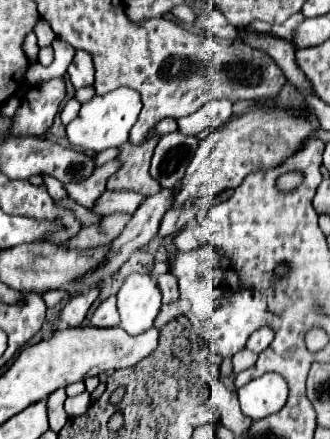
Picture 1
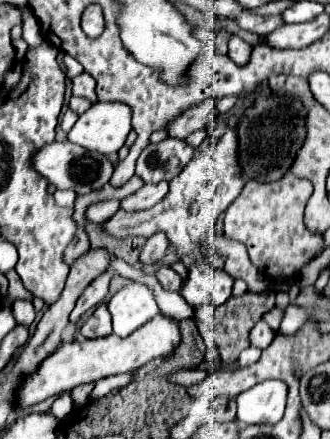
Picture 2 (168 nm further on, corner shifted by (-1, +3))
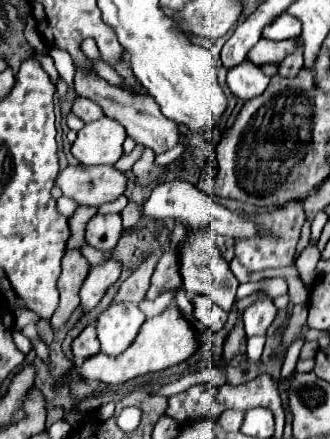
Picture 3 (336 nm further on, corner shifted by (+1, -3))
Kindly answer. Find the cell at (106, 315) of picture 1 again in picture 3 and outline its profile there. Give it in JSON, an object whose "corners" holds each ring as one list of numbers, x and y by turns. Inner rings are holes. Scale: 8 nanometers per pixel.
{"corners":[[89,324,89,326,73,340,73,354,75,354,75,358,79,358,79,360,85,360,85,358,97,354,99,348,101,348,101,344,99,344,97,330,95,330,93,324]]}

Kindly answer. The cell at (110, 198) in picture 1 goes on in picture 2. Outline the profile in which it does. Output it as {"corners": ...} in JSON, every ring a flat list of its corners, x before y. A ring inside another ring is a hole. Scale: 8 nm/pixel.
{"corners":[[159,182,159,184,145,184,141,190,137,190,137,194,127,196,121,202,123,210,145,210,151,208,153,204,161,202,165,198,165,194,169,192,169,182]]}

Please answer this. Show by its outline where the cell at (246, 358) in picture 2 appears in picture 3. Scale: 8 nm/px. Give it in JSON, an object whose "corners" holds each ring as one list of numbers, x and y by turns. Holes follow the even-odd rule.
{"corners":[[253,336,247,340,247,360,249,362,257,362,261,358,263,344,265,344,265,338,261,338,261,336]]}

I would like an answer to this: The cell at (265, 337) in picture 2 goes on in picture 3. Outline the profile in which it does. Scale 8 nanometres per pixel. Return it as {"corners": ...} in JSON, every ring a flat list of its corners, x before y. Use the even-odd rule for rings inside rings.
{"corners":[[257,300,257,304,253,304,249,312,245,312,247,336,265,336,267,328,275,320,275,314,277,314,277,308,273,306,271,300]]}

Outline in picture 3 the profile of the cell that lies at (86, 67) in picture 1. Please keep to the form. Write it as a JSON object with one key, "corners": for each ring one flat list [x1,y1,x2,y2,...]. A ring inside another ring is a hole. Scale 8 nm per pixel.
{"corners":[[75,94,73,102,71,102,71,110,83,120,83,122,93,122,93,120,99,120,103,116,103,110,101,106,97,106,93,100,85,98,85,96,79,96]]}

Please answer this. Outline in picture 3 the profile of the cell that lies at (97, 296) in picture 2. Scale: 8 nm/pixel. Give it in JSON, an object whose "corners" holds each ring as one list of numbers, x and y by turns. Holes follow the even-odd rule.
{"corners":[[107,258,107,262,101,264,101,266,91,266,89,276,83,282,83,288,79,292,83,312,93,310,101,302,103,294,107,292,107,288,117,282,119,274,121,274,121,264,117,264,111,258]]}

